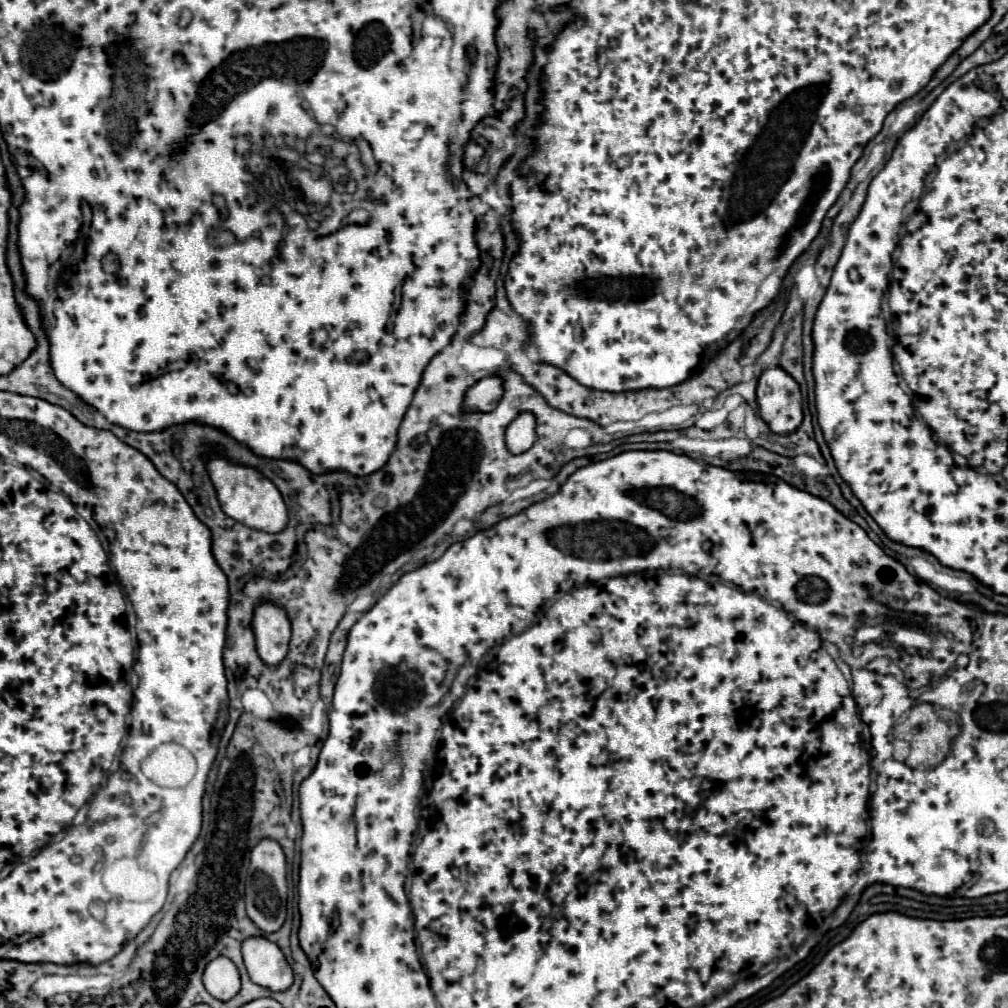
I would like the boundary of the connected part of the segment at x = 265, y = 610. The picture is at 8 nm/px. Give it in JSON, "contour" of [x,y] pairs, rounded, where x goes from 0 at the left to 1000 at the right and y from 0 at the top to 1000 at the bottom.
{"contour":[[[268,598],[256,600],[250,614],[250,624],[254,630],[254,642],[258,654],[266,662],[278,660],[286,648],[286,636],[290,626],[282,604]]]}

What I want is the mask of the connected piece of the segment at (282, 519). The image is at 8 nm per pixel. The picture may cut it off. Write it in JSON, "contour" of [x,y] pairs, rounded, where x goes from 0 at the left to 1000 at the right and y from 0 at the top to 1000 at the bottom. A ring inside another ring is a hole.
{"contour":[[[210,451],[206,455],[206,469],[214,483],[220,507],[226,513],[234,515],[236,519],[242,519],[244,523],[264,527],[264,529],[278,529],[286,521],[286,505],[278,487],[268,475],[258,471],[258,467],[242,461],[232,461],[226,455]]]}

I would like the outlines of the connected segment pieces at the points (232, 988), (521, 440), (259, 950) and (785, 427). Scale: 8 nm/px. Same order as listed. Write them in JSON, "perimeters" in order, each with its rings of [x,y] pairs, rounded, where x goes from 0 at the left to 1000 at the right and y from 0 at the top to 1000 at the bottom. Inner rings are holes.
{"perimeters":[[[[214,949],[202,963],[202,979],[216,993],[226,993],[238,983],[238,965],[224,949]]],[[[516,410],[502,426],[502,443],[508,451],[516,451],[530,441],[532,416],[528,410]]],[[[248,930],[240,938],[248,971],[268,983],[284,983],[292,975],[290,959],[274,936],[262,930]]],[[[774,364],[760,366],[752,376],[752,410],[766,430],[784,432],[796,420],[796,390]]]]}

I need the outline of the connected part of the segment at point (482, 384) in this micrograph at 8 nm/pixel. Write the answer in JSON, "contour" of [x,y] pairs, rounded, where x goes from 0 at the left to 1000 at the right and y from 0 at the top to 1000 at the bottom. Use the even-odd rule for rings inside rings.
{"contour":[[[482,374],[468,382],[460,392],[460,408],[474,408],[484,410],[492,404],[498,394],[498,376]]]}

